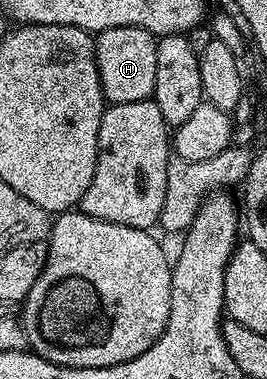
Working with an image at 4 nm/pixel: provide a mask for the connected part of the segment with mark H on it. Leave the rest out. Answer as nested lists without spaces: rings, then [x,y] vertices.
[[[122,27],[105,29],[94,36],[95,64],[101,81],[104,100],[132,103],[154,96],[157,85],[157,39],[145,29]]]

